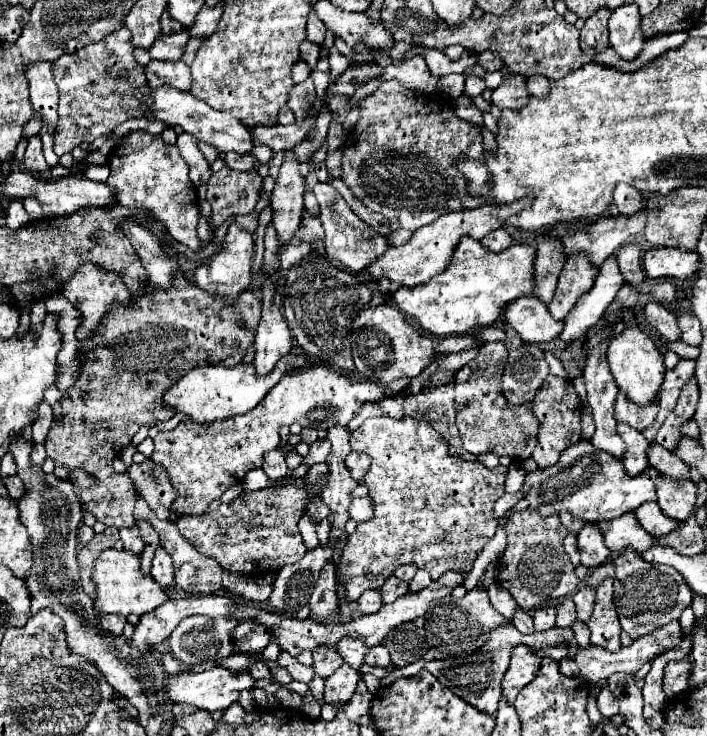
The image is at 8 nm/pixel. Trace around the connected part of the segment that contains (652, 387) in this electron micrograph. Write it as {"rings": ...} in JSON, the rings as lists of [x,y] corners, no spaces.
{"rings":[[[628,327],[620,335],[616,335],[608,347],[608,365],[612,369],[618,389],[622,393],[626,393],[630,401],[634,401],[642,407],[648,407],[654,403],[654,399],[660,393],[660,385],[664,381],[666,367],[664,367],[662,353],[656,349],[656,345],[652,343],[652,339],[646,333],[642,333],[636,327]]]}

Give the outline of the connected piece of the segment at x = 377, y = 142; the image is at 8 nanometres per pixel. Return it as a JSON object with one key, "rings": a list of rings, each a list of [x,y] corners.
{"rings":[[[392,79],[380,83],[380,87],[366,99],[362,99],[358,107],[358,123],[354,131],[346,135],[344,143],[342,181],[364,205],[390,219],[392,233],[386,237],[388,245],[404,245],[416,229],[432,223],[436,217],[444,213],[472,209],[486,203],[476,201],[476,197],[468,197],[468,193],[464,193],[464,177],[460,177],[460,171],[450,161],[454,155],[460,157],[460,153],[468,153],[468,157],[484,157],[480,129],[454,115],[454,101],[448,101],[448,97],[444,97],[438,91],[426,95],[414,89],[406,89]]]}

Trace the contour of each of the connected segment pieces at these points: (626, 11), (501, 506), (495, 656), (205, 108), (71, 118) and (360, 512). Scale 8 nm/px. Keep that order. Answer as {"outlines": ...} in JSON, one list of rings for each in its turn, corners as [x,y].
{"outlines":[[[[622,5],[612,11],[608,29],[610,29],[610,47],[626,61],[638,57],[644,47],[644,33],[640,29],[640,11],[638,5]]],[[[524,491],[514,493],[514,495],[504,495],[504,497],[494,505],[494,515],[496,515],[496,517],[502,517],[502,515],[504,515],[508,509],[512,509],[512,507],[514,507],[514,503],[518,503],[524,495],[526,495]]],[[[512,623],[506,625],[506,627],[498,627],[490,633],[490,639],[486,641],[486,645],[468,655],[466,659],[452,659],[452,661],[428,661],[426,663],[426,669],[448,689],[452,689],[452,693],[460,695],[466,703],[470,703],[472,707],[476,709],[482,709],[484,713],[488,715],[496,715],[496,709],[498,709],[498,701],[502,697],[502,689],[500,689],[500,683],[502,683],[502,677],[504,673],[508,671],[508,665],[510,665],[510,655],[512,655],[512,649],[516,645],[524,644],[529,645],[534,650],[540,650],[545,647],[554,647],[562,645],[562,643],[570,643],[574,639],[574,633],[572,629],[560,629],[560,627],[552,627],[547,631],[530,633],[530,635],[524,635],[520,633]]],[[[160,87],[152,93],[152,97],[154,97],[156,119],[166,121],[168,125],[180,125],[186,133],[190,133],[196,139],[216,147],[220,155],[228,153],[228,151],[244,155],[244,153],[252,153],[252,149],[256,147],[256,143],[252,139],[252,129],[246,123],[230,117],[228,113],[212,109],[208,103],[196,99],[192,93],[182,93],[182,91],[172,89],[172,87]]],[[[120,23],[120,25],[116,25],[116,31],[110,33],[106,39],[102,39],[98,43],[90,43],[90,45],[78,49],[76,53],[62,55],[58,61],[53,63],[54,81],[58,85],[58,93],[60,94],[56,141],[54,141],[54,153],[58,157],[62,157],[64,153],[70,153],[74,147],[78,147],[82,143],[92,143],[94,139],[112,133],[114,127],[122,125],[124,121],[128,121],[132,117],[144,117],[144,119],[152,121],[152,117],[148,117],[148,113],[128,113],[128,111],[120,109],[120,97],[124,93],[152,93],[148,89],[148,85],[144,85],[144,67],[138,65],[132,55],[134,45],[132,45],[130,37],[132,35],[128,33],[126,25]]],[[[362,497],[362,499],[354,499],[352,505],[349,506],[349,514],[356,523],[364,523],[368,519],[372,519],[372,501],[368,497]]]]}

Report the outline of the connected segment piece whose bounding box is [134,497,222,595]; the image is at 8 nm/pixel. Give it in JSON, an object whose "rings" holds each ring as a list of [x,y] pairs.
{"rings":[[[142,497],[136,501],[134,519],[136,519],[136,521],[148,521],[148,523],[158,531],[160,543],[162,543],[164,551],[170,553],[170,557],[172,557],[174,575],[176,575],[176,585],[180,585],[186,593],[210,595],[210,593],[216,593],[218,589],[222,589],[222,579],[220,579],[222,569],[220,569],[220,565],[218,565],[214,559],[200,555],[200,553],[194,549],[194,545],[190,545],[188,539],[176,529],[176,523],[172,523],[172,521],[160,521],[160,519],[156,517],[156,513],[148,507],[148,503],[146,503]]]}

